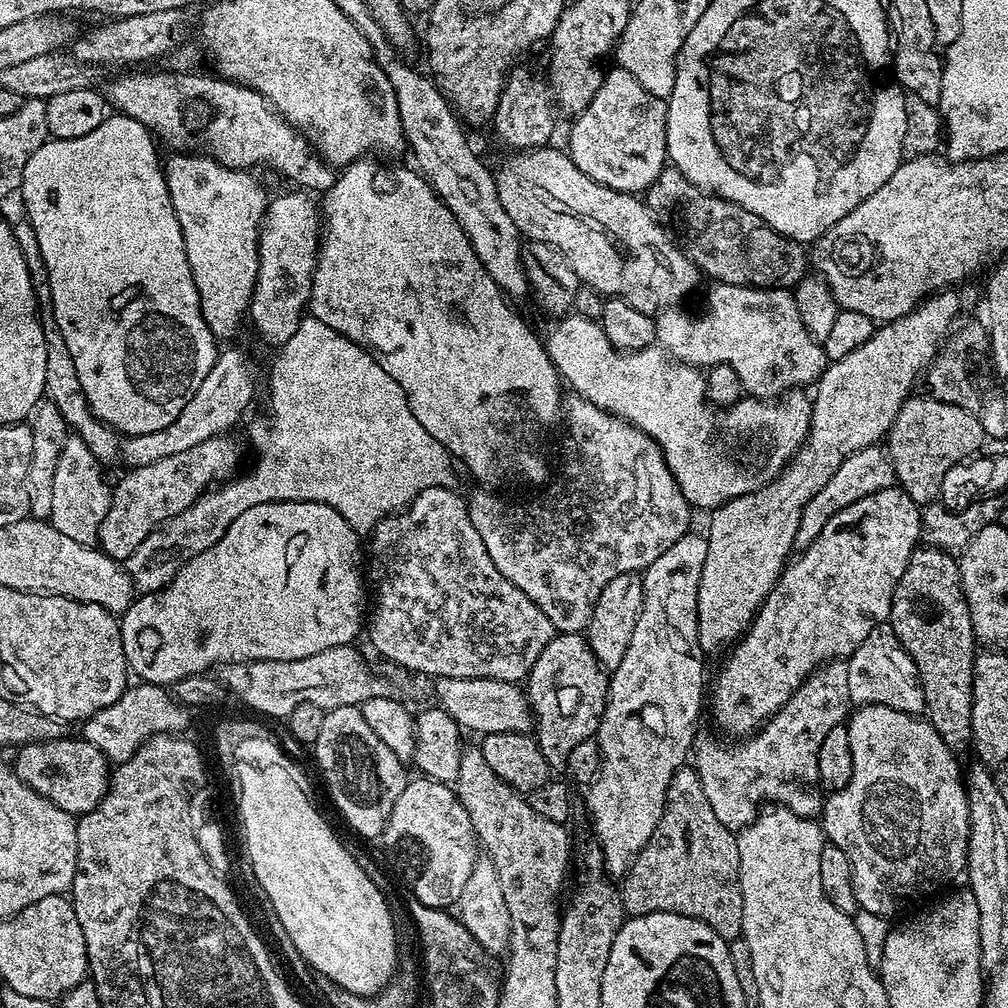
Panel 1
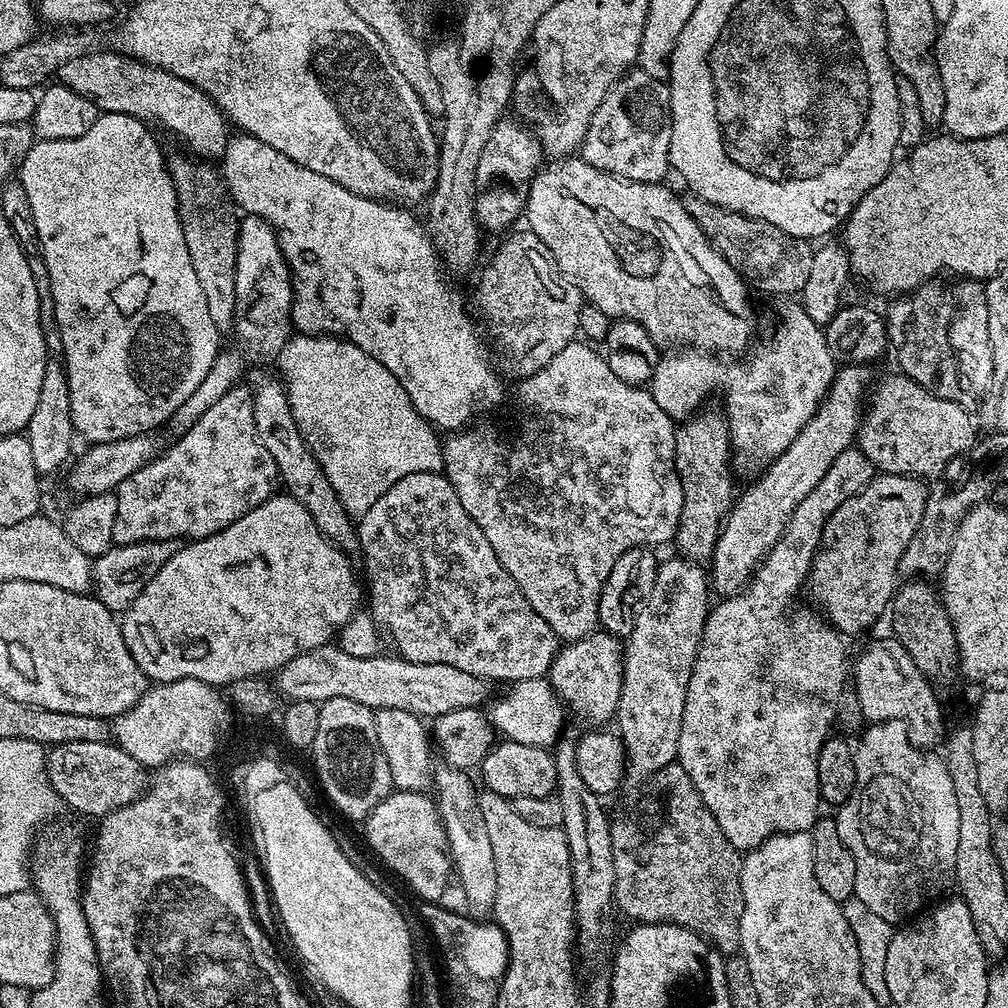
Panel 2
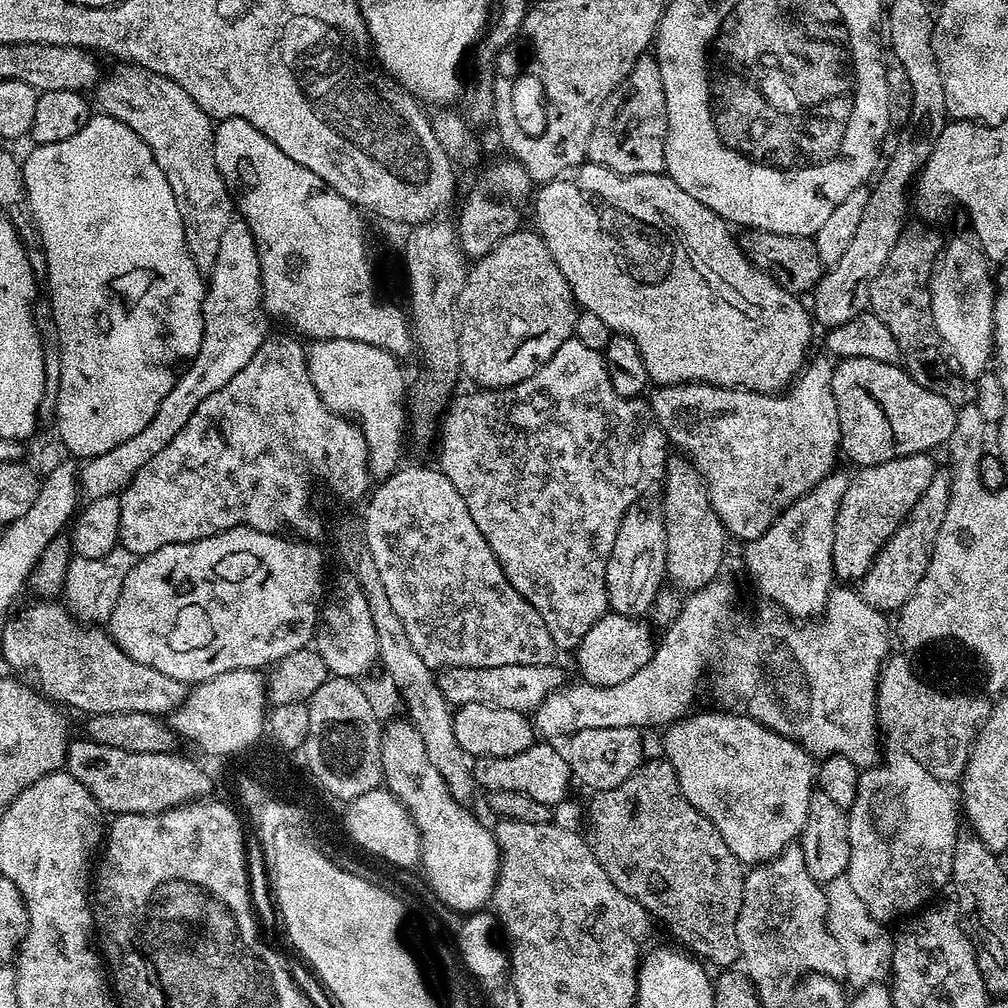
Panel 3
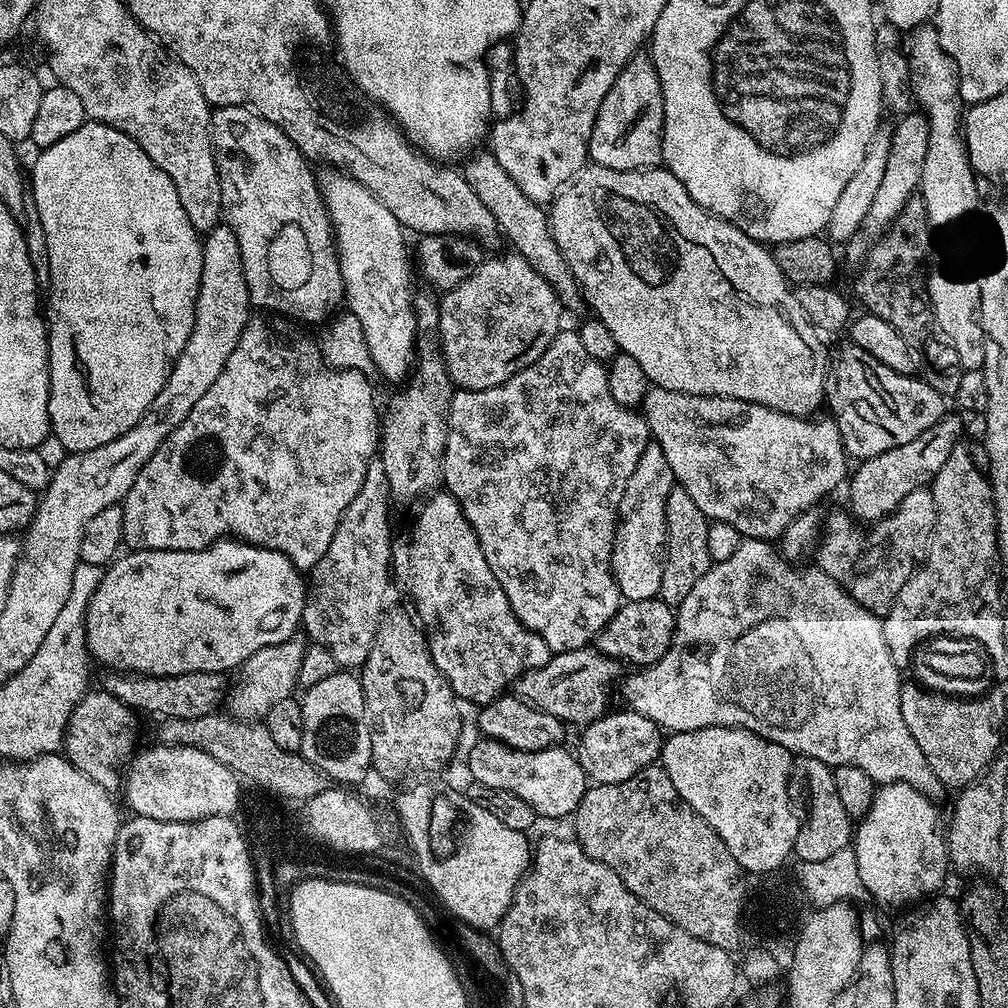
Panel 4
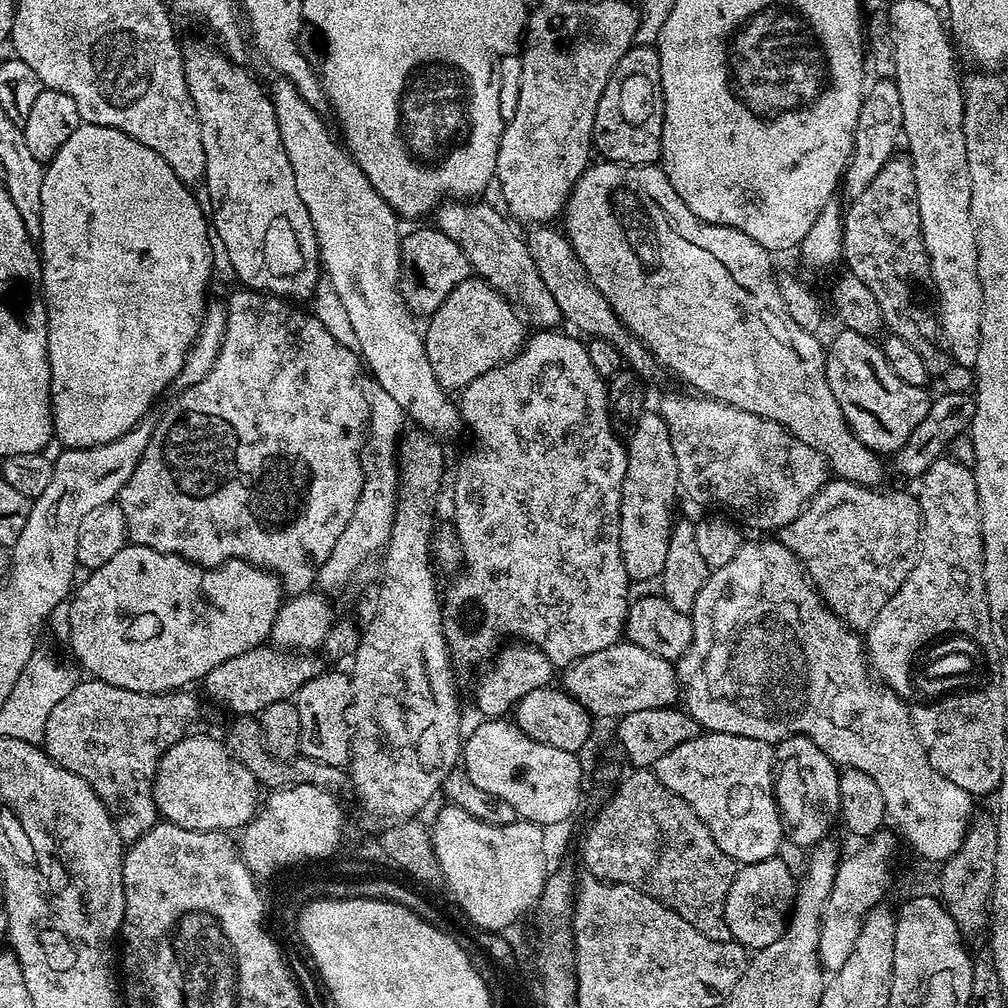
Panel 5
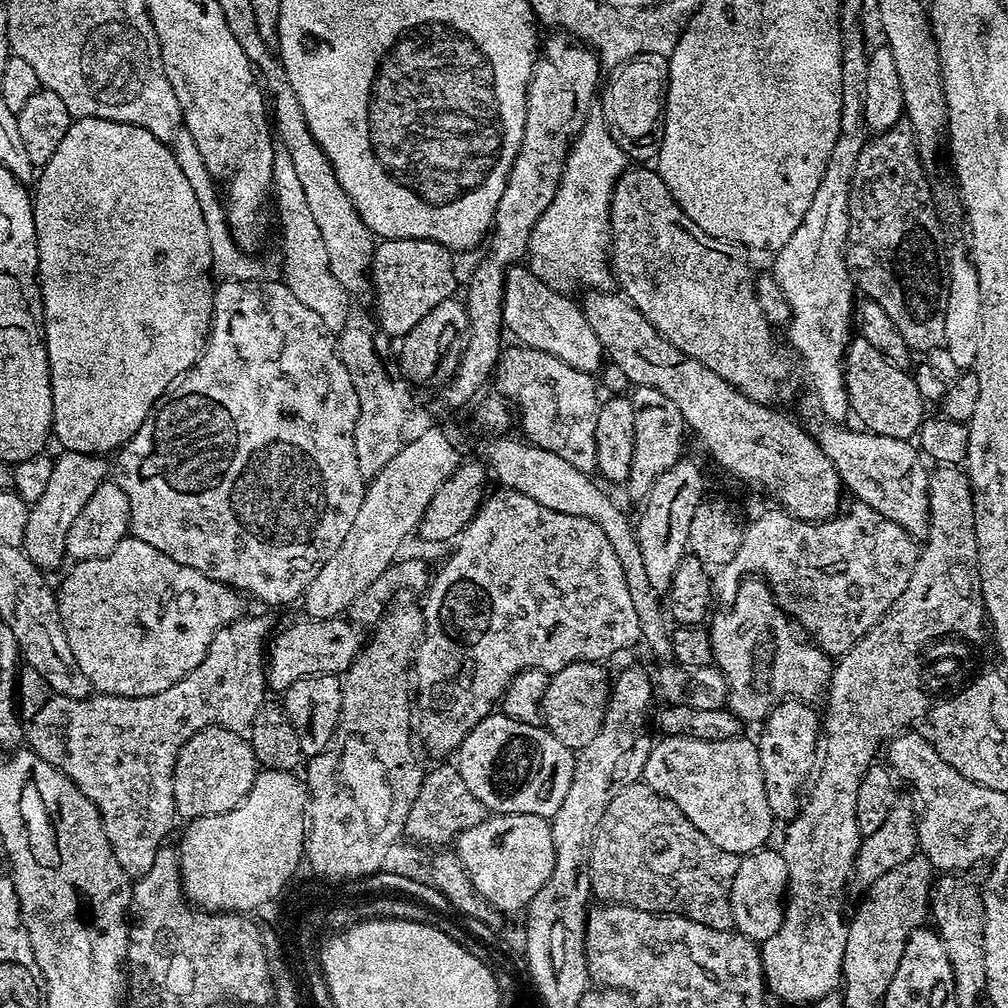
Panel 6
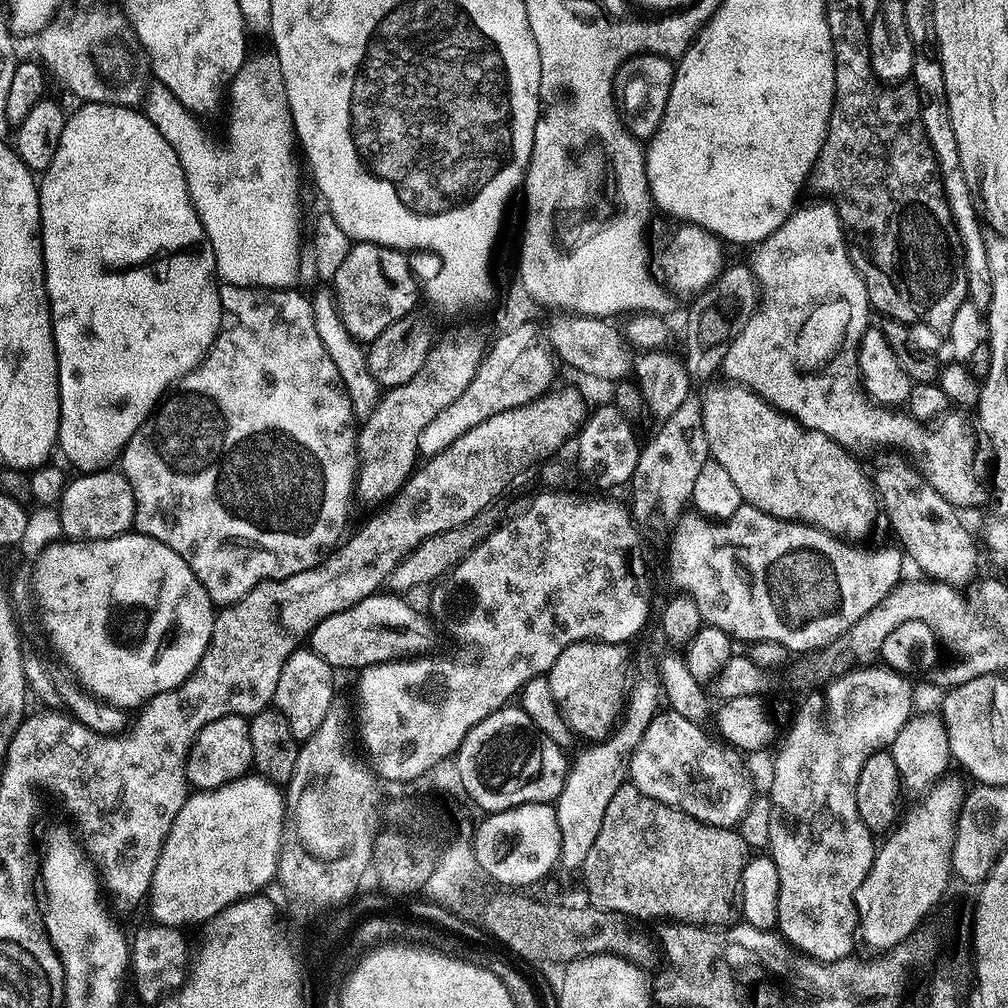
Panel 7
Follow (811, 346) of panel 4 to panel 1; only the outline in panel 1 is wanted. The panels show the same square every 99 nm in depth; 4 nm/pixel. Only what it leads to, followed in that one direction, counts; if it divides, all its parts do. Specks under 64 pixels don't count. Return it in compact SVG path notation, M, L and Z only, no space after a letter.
M545 146L542 148L529 148L527 150L516 150L500 164L500 169L495 169L494 175L496 178L496 193L498 198L502 202L502 210L506 210L506 214L510 214L510 222L514 222L514 226L518 226L521 237L527 238L528 240L537 240L543 244L551 244L553 248L562 253L566 258L566 262L574 270L574 274L579 278L581 285L592 288L594 291L600 293L604 298L611 298L617 296L622 298L626 302L630 302L630 306L634 306L634 310L642 310L649 314L655 314L669 306L679 305L680 300L684 300L687 296L693 295L697 291L698 285L694 282L690 284L684 284L676 278L674 274L674 268L672 268L672 258L664 256L666 252L666 244L664 242L656 242L656 238L666 238L666 234L669 229L665 227L663 223L657 217L652 215L650 209L648 209L647 203L643 199L640 200L639 195L633 194L628 190L621 190L619 188L607 188L602 186L598 182L594 182L590 178L586 178L586 174L582 174L582 170L578 170L574 166L574 162L568 156L567 151L561 150L560 152L553 146Z

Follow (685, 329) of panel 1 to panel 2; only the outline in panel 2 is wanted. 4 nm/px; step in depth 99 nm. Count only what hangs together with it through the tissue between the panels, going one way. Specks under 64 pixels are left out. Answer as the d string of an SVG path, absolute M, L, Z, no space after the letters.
M803 307L788 308L784 317L776 324L772 337L753 354L749 360L736 358L733 364L723 364L721 357L699 350L672 350L661 355L660 361L650 381L650 391L654 402L662 406L662 410L674 422L683 422L701 411L700 403L715 390L719 384L724 384L724 412L730 437L730 448L740 460L757 460L760 466L767 466L776 460L798 438L802 426L810 422L810 418L818 410L822 398L836 377L838 365L830 354L830 346L826 346L824 329L806 314Z

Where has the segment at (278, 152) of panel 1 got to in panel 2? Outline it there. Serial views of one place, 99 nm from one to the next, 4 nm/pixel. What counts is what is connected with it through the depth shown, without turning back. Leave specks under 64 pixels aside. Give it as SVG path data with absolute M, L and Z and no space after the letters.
M91 50L82 57L71 59L60 68L59 83L74 90L74 94L82 94L82 98L90 98L101 113L130 114L157 129L165 128L180 139L185 153L205 162L219 161L230 135L230 121L222 109L202 90L198 90L198 86L186 82L186 78L178 78L178 74L170 74L123 51L115 51Z

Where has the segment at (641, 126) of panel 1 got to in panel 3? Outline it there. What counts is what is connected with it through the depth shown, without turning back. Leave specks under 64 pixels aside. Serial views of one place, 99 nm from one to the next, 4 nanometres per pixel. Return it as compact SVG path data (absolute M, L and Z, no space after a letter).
M645 54L638 58L638 62L634 62L634 66L630 70L630 74L626 74L626 78L622 78L620 85L610 94L610 98L606 98L606 102L602 102L602 110L598 110L598 120L638 120L638 122L648 122L648 120L658 120L658 122L650 122L650 136L638 136L636 140L632 138L624 138L624 134L620 134L622 138L606 138L602 136L590 136L590 146L588 147L588 160L593 164L614 170L623 176L633 176L634 174L661 174L664 172L664 163L666 162L666 138L668 137L668 115L666 114L666 90L662 90L662 70L658 66L655 55Z

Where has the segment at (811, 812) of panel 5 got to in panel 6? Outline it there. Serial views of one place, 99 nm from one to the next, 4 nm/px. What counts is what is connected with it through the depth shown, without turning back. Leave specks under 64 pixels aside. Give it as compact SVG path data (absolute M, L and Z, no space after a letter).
M799 698L781 699L762 721L761 728L764 729L760 732L760 740L755 741L762 762L766 802L770 802L770 810L777 820L790 821L796 817L802 807L802 793L813 775L814 765L818 760L822 720L817 709L815 712L812 706L811 703Z

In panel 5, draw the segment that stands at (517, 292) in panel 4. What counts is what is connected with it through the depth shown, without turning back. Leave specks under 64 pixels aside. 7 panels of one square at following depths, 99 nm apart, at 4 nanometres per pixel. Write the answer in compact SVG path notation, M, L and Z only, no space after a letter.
M479 278L462 281L448 295L446 302L442 302L442 306L438 306L438 310L427 317L426 324L428 329L425 327L422 332L426 358L430 358L430 370L434 370L434 378L438 378L438 382L446 390L463 390L467 384L474 382L474 378L482 378L486 370L494 370L494 366L515 356L524 347L526 339L526 324L516 305Z

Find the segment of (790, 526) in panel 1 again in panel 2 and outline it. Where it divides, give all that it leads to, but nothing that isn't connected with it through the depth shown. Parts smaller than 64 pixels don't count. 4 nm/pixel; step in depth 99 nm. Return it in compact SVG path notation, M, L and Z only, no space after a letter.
M863 364L841 367L818 410L810 422L802 426L798 438L794 438L783 454L761 471L764 473L741 496L739 493L735 497L731 512L724 518L710 561L710 584L715 591L717 588L721 592L721 597L734 596L747 586L753 572L768 557L774 542L778 542L786 530L790 514L798 510L798 502L802 502L802 498L806 498L818 482L822 482L826 470L830 470L830 462L834 462L842 450L853 447L860 430L862 401L873 379L872 370Z

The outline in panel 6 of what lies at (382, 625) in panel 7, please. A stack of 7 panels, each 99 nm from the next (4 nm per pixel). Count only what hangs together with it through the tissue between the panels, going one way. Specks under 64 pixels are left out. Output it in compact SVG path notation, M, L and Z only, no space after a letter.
M304 618L271 639L266 656L266 675L271 691L283 692L306 676L341 675L359 657L366 638L363 629L349 620Z

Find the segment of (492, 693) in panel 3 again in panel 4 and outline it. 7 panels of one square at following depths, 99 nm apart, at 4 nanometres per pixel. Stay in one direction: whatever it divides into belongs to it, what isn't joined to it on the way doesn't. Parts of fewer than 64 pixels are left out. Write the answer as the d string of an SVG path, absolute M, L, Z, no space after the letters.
M592 646L557 652L546 666L524 672L516 681L514 690L521 699L554 714L566 724L583 726L597 721L609 709L610 686L621 677L620 668L619 661L601 654Z

